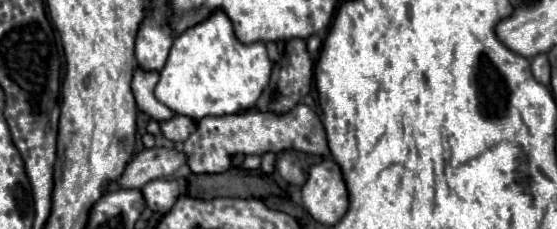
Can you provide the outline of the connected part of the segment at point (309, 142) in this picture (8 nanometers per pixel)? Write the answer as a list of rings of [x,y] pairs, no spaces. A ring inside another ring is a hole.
[[[298,103],[288,113],[238,113],[226,117],[204,117],[200,127],[186,139],[184,151],[188,155],[188,167],[192,173],[224,173],[230,167],[230,159],[236,153],[244,155],[264,155],[264,153],[280,153],[284,149],[296,149],[312,155],[328,157],[330,149],[326,143],[326,133],[322,129],[320,117],[304,103]],[[324,135],[324,149],[322,149]]]

